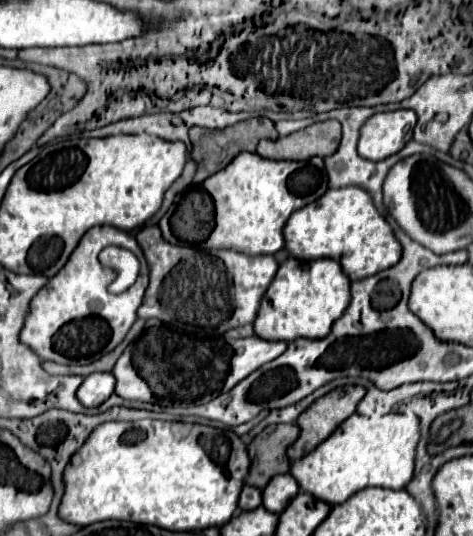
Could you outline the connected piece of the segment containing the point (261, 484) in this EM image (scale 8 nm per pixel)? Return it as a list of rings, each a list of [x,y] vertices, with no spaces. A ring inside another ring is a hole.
[[[277,424],[275,428],[269,426],[261,434],[259,440],[249,442],[249,456],[251,456],[251,472],[247,484],[257,486],[263,490],[267,482],[279,472],[279,460],[287,454],[287,448],[299,438],[297,424]]]

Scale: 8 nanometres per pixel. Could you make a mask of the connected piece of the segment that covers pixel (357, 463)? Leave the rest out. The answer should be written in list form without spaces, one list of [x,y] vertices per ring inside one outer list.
[[[385,414],[347,418],[317,450],[291,464],[291,474],[297,478],[303,492],[323,498],[327,504],[341,504],[357,490],[381,486],[401,490],[411,482],[415,470],[415,452],[421,438],[421,422],[415,414]]]

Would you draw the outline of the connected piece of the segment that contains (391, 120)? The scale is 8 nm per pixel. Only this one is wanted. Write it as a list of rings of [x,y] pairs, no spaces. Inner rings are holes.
[[[413,110],[373,114],[361,128],[357,150],[367,160],[385,160],[413,138],[415,124],[417,114]]]

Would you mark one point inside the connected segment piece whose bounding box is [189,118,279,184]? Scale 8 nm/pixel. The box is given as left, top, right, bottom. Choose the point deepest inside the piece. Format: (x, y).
(214, 150)

